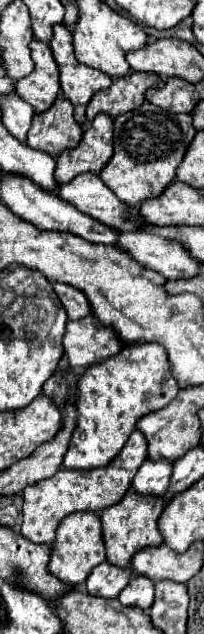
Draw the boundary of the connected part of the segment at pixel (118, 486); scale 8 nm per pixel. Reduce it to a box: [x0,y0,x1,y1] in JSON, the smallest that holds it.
[20,431,146,545]

